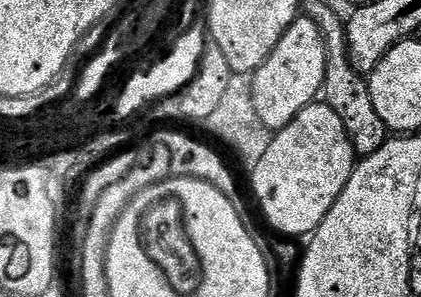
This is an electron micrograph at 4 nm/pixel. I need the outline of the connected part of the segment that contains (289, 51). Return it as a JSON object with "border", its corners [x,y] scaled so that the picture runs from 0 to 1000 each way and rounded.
{"border":[[[710,57],[698,67],[698,81],[679,101],[675,125],[646,165],[641,189],[632,195],[632,212],[618,219],[618,232],[606,239],[594,266],[599,300],[599,354],[608,354],[608,380],[618,391],[618,407],[644,441],[656,448],[675,434],[722,367],[734,347],[748,343],[758,330],[774,276],[774,141],[751,84],[732,57]]]}

